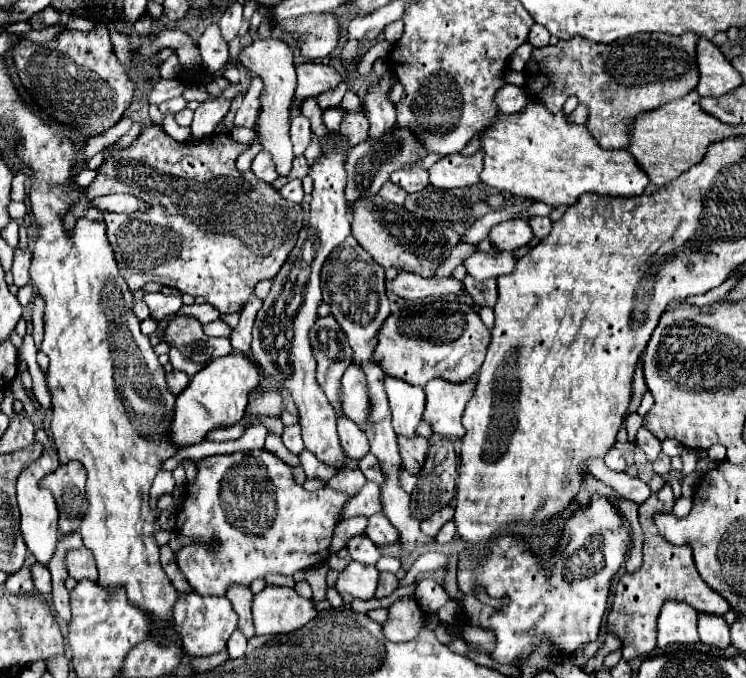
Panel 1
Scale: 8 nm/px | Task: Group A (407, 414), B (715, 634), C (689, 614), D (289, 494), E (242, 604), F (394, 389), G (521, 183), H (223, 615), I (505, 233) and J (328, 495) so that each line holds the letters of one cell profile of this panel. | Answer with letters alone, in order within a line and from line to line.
A F
B
C
D J
E
G
H
I

